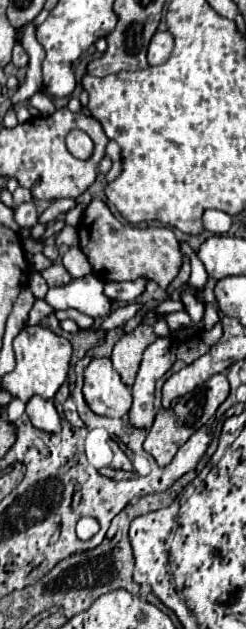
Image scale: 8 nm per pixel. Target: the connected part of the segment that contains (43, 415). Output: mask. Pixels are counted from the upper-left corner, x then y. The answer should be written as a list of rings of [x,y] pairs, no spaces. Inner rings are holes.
[[[33,397],[27,403],[25,413],[27,413],[29,421],[33,423],[33,427],[37,427],[41,431],[47,431],[47,433],[59,433],[61,431],[61,417],[59,417],[53,401]]]

